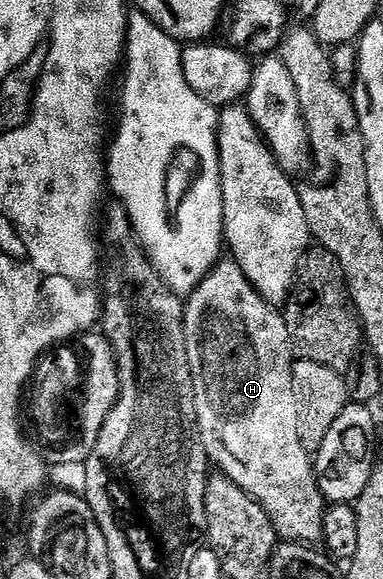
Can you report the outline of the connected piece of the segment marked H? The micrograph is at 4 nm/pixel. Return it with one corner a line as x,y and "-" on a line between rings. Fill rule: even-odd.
233,257
223,258
213,267
200,281
200,285
185,300
184,303
184,336
186,335
186,359
190,362
190,379
194,382
194,411
198,414
198,431
202,434
202,447
207,460
219,472
226,474
233,483
240,485
244,493
253,497
259,505
268,513
268,517
274,522
274,527
278,530
279,536
286,541
299,541
303,539
306,543
319,542
322,539
322,522
326,516
327,501
322,495
322,489
318,484
318,473
315,460
306,452
306,447
302,444
302,411
298,408
298,391
294,378
294,364
296,354
290,348
292,343
292,331
288,328
288,320
275,304
269,303
263,295
258,292
244,275
244,269

